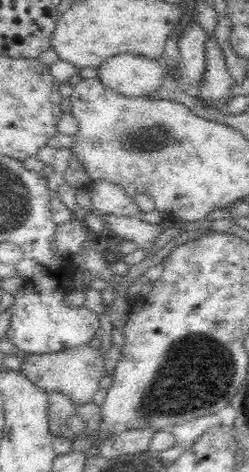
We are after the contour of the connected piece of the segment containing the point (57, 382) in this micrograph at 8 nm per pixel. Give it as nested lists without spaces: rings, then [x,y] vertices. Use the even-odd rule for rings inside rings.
[[[87,344],[78,348],[68,348],[60,352],[44,352],[44,354],[27,354],[22,358],[20,372],[24,373],[38,388],[48,394],[59,392],[67,396],[76,406],[92,403],[94,394],[98,392],[98,384],[105,376],[103,356],[100,348]]]

